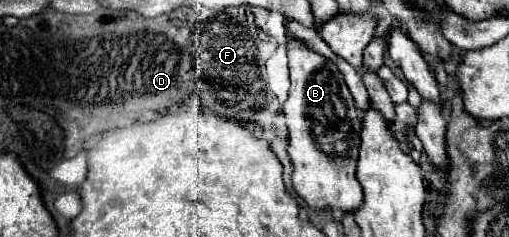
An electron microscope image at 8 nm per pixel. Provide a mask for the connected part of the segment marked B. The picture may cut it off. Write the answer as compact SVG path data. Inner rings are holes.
M292 38L288 42L288 60L292 86L282 114L286 116L290 134L288 154L294 164L292 184L300 198L316 212L342 210L344 214L354 214L362 206L362 186L356 180L362 130L360 110L340 70L328 58Z

